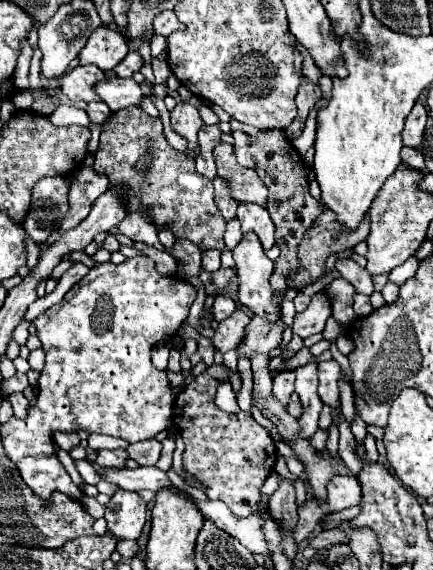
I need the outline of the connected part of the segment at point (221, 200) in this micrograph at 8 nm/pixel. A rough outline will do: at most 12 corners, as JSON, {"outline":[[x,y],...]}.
{"outline":[[214,178],[216,206],[226,222],[236,218],[238,204],[230,196],[228,182]]}

